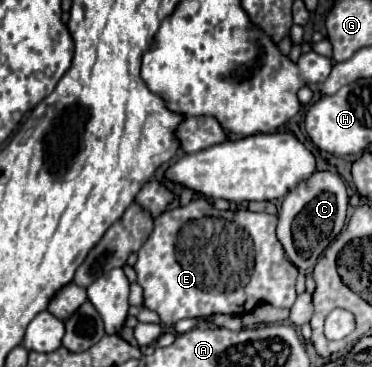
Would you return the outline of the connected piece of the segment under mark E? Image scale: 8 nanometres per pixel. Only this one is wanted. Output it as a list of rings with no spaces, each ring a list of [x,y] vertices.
[[[195,197],[189,205],[165,211],[155,219],[153,231],[139,249],[139,259],[133,265],[137,283],[143,287],[143,307],[155,311],[167,327],[185,317],[249,313],[261,303],[291,307],[295,303],[295,279],[299,271],[285,259],[283,247],[275,237],[275,225],[275,215],[219,211],[205,197]]]

